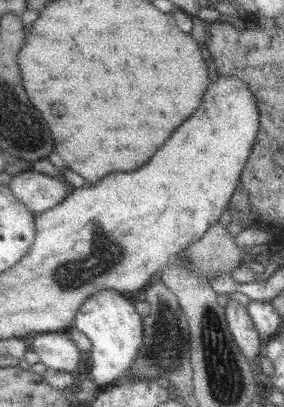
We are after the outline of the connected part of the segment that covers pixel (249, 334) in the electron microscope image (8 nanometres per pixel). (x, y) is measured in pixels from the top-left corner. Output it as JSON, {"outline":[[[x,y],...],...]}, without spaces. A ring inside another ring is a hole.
{"outline":[[[228,299],[227,306],[224,308],[225,320],[229,334],[232,336],[233,345],[240,349],[244,359],[249,364],[256,367],[256,361],[259,357],[259,343],[261,339],[256,333],[251,319],[238,302]]]}

